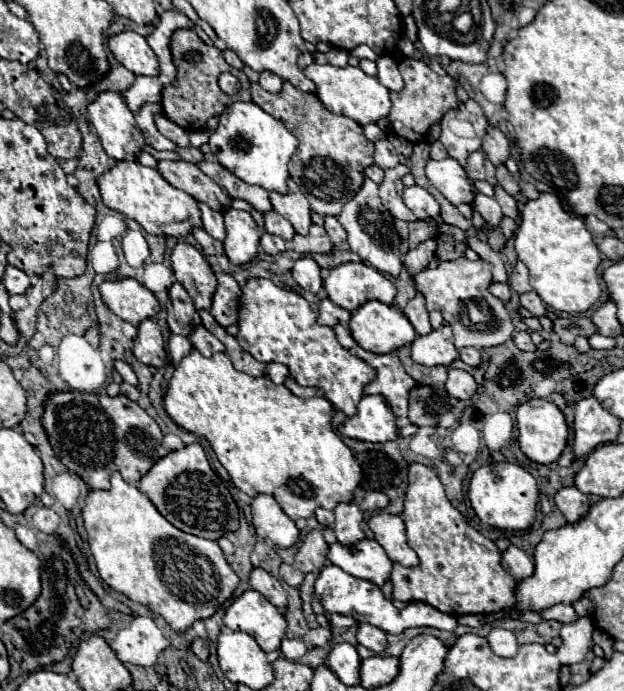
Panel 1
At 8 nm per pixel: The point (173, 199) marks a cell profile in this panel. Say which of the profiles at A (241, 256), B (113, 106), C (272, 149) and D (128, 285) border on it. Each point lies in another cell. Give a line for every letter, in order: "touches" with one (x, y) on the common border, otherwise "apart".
A: apart
B: touches (125, 160)
C: apart
D: apart

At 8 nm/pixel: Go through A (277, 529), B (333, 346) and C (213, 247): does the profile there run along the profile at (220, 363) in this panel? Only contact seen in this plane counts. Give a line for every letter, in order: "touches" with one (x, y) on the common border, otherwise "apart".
A: touches (278, 503)
B: touches (329, 401)
C: apart

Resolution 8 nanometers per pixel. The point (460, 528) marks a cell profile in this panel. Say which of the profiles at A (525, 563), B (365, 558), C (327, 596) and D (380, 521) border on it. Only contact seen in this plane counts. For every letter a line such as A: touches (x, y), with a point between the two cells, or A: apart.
A: touches (505, 569)
B: touches (391, 571)
C: touches (433, 606)
D: touches (409, 546)

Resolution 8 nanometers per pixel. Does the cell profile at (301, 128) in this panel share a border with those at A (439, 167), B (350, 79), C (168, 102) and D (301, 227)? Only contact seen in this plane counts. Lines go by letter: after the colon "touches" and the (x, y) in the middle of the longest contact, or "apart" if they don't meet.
A: apart
B: touches (335, 113)
C: touches (250, 91)
D: touches (302, 193)

